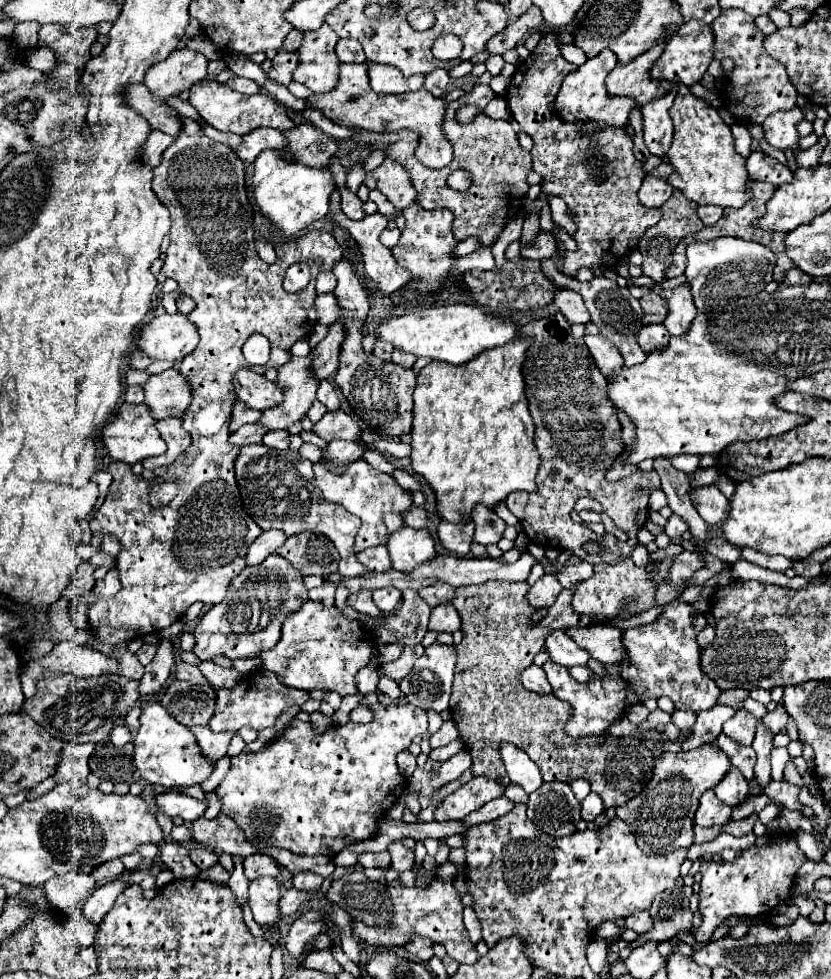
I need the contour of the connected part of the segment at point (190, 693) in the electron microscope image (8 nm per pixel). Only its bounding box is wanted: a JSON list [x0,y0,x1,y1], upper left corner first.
[163,681,217,725]

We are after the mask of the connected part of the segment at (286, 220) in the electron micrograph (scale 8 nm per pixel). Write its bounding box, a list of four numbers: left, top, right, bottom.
[253,149,337,237]

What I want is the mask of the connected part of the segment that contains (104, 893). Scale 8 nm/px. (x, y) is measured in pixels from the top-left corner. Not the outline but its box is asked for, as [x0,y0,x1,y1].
[83,879,133,925]

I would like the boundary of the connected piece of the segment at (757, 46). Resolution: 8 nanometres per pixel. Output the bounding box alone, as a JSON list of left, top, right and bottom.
[713,9,797,125]

